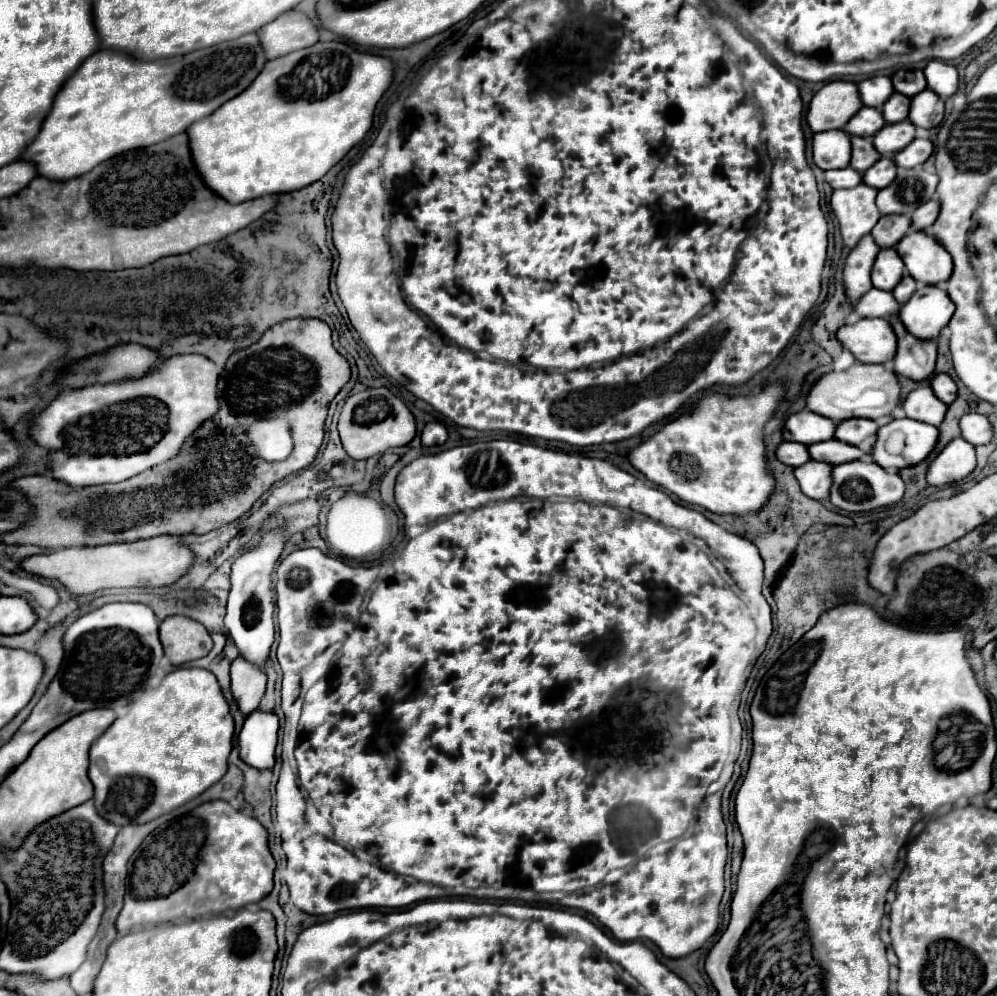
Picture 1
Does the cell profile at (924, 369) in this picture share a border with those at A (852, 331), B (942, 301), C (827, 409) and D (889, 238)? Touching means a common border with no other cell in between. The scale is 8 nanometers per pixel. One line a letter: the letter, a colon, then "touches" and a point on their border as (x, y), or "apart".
A: touches (897, 339)
B: touches (913, 333)
C: touches (895, 372)
D: apart

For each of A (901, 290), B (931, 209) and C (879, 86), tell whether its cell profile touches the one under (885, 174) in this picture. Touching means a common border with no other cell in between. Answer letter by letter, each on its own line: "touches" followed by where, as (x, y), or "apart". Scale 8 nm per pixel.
A: apart
B: apart
C: apart

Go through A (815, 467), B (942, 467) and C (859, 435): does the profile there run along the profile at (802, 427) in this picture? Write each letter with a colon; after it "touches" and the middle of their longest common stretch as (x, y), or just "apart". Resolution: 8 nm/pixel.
A: apart
B: apart
C: touches (834, 429)

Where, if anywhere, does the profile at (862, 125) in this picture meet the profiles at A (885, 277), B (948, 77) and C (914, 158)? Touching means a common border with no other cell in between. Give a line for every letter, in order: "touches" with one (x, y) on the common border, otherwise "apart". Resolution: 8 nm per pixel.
A: apart
B: apart
C: apart

